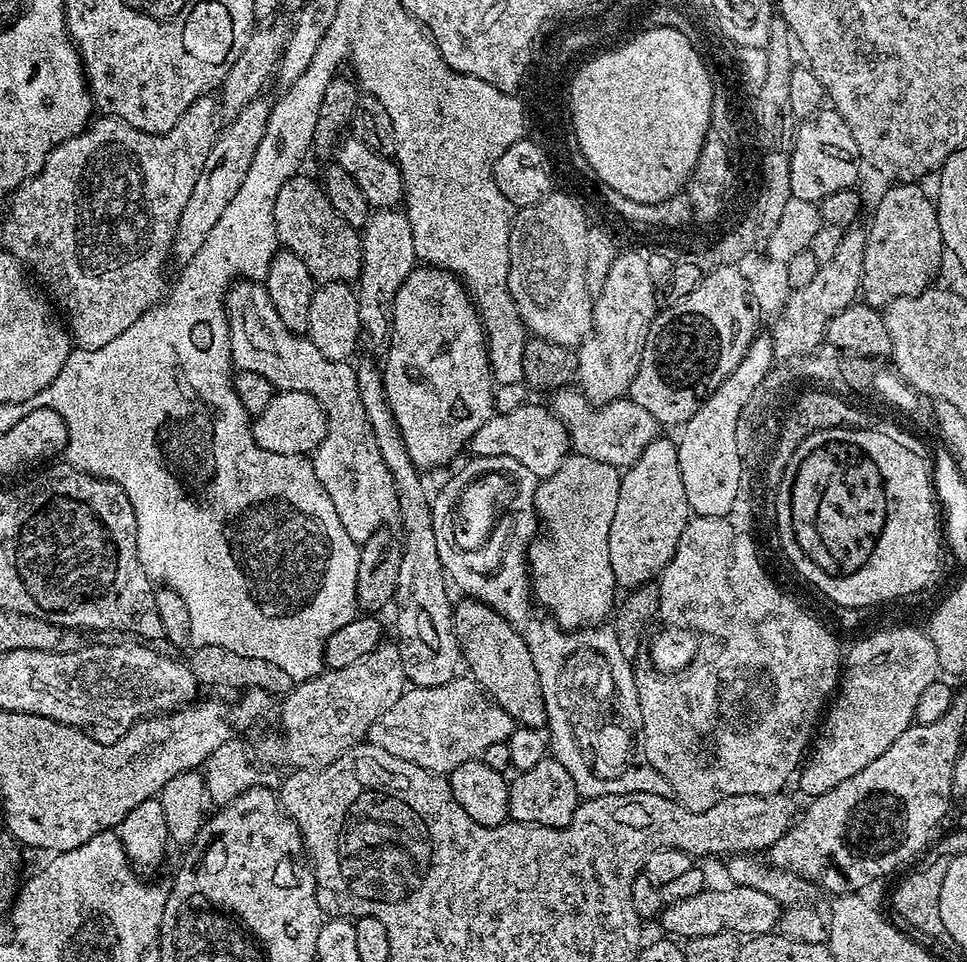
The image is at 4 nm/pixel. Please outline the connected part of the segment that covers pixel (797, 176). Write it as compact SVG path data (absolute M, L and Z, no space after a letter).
M822 110L811 120L801 123L795 135L790 160L790 190L793 200L819 205L820 201L838 194L840 190L856 188L862 161L858 142L850 134L850 126L835 110Z

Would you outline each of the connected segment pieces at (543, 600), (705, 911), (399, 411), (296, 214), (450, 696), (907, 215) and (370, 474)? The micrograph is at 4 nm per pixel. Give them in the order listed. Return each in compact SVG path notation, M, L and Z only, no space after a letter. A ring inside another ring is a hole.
M572 454L564 461L564 465L553 476L547 477L539 487L537 511L543 531L548 531L548 537L535 541L526 556L526 564L530 569L530 576L532 572L530 585L535 603L565 630L583 630L603 625L607 621L604 619L608 615L611 617L617 607L618 585L610 562L610 528L618 510L621 481L621 473L606 462Z
M729 887L726 890L705 888L685 902L667 905L659 917L659 924L662 924L667 935L682 940L710 937L724 931L733 932L742 938L751 938L771 935L779 927L784 908L772 896L750 887Z
M418 266L412 271L409 280L410 292L412 288L412 304L416 309L412 312L412 332L404 332L404 324L397 322L392 335L392 345L386 354L388 360L382 364L384 375L385 392L389 400L389 406L393 410L394 418L397 420L398 430L401 431L402 441L405 442L406 451L410 458L420 470L426 468L440 468L448 464L460 451L467 449L472 442L472 436L482 430L486 421L494 415L494 377L492 366L488 362L488 345L484 335L484 323L480 320L480 313L476 311L476 305L470 302L470 297L459 276L452 275L445 268L435 266Z
M293 175L287 180L276 199L271 201L270 211L274 214L277 241L287 251L298 254L306 262L313 280L321 285L330 283L356 282L360 278L360 268L364 265L362 236L330 206L323 187L308 176Z
M453 678L437 688L409 687L394 704L369 728L367 739L373 744L382 746L386 754L394 754L394 758L402 758L406 762L414 762L414 766L422 766L422 770L437 774L451 774L462 762L479 760L486 749L499 743L507 742L518 725L515 720L491 700L488 693L471 678Z
M900 182L885 194L872 216L872 230L867 233L864 250L864 282L862 296L873 308L880 310L903 296L919 296L935 280L940 263L946 257L942 226L936 213L933 197L928 197L916 182Z
M236 282L228 290L224 301L224 311L228 313L228 337L232 350L232 363L240 372L253 372L272 383L273 389L281 392L301 392L310 394L324 408L328 419L328 433L311 457L314 474L318 474L318 482L322 482L322 490L330 494L330 502L334 502L334 510L338 510L338 519L346 529L346 534L354 538L358 546L367 543L376 532L387 529L388 523L395 521L399 513L398 494L395 492L394 478L383 461L378 442L367 421L366 409L359 394L356 369L351 363L331 361L303 335L286 330L282 326L282 318L278 318L278 310L274 310L274 302L270 302L268 291L260 282Z

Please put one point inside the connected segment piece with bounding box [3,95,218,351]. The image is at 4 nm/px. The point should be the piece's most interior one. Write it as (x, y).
(96, 225)

